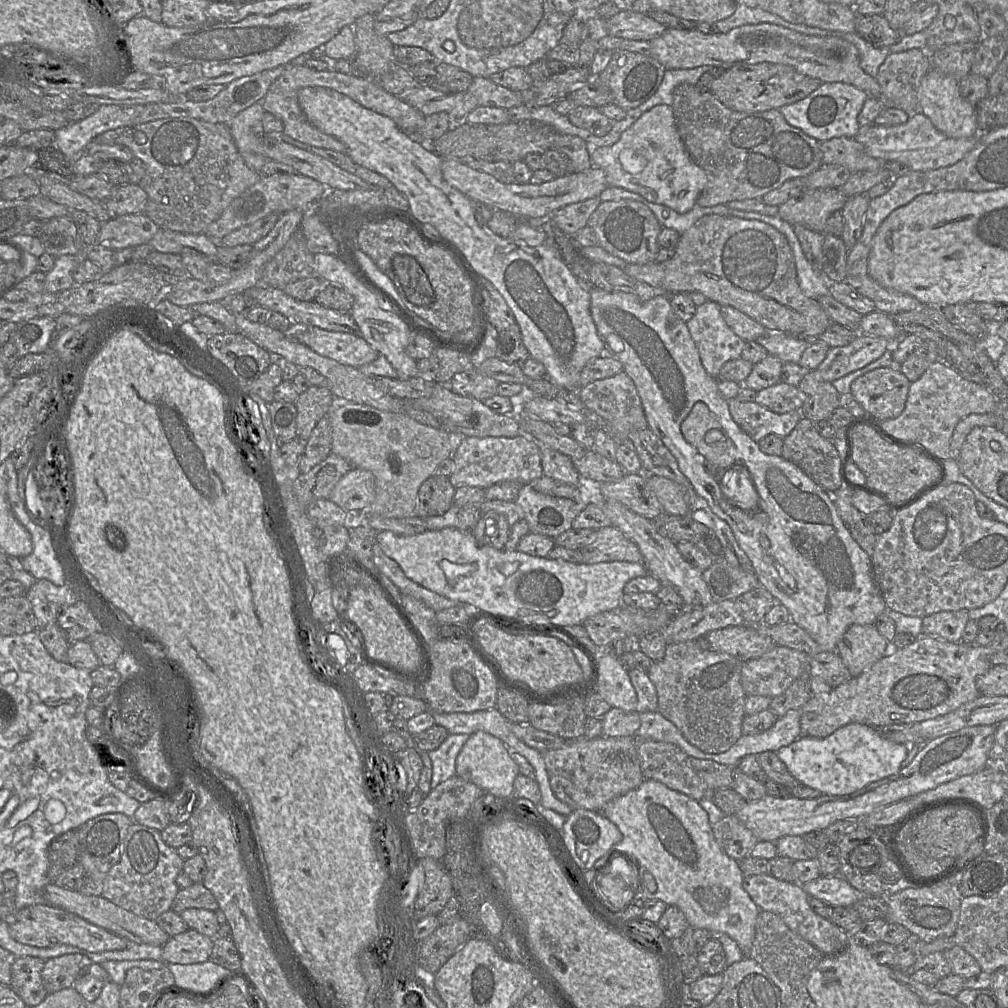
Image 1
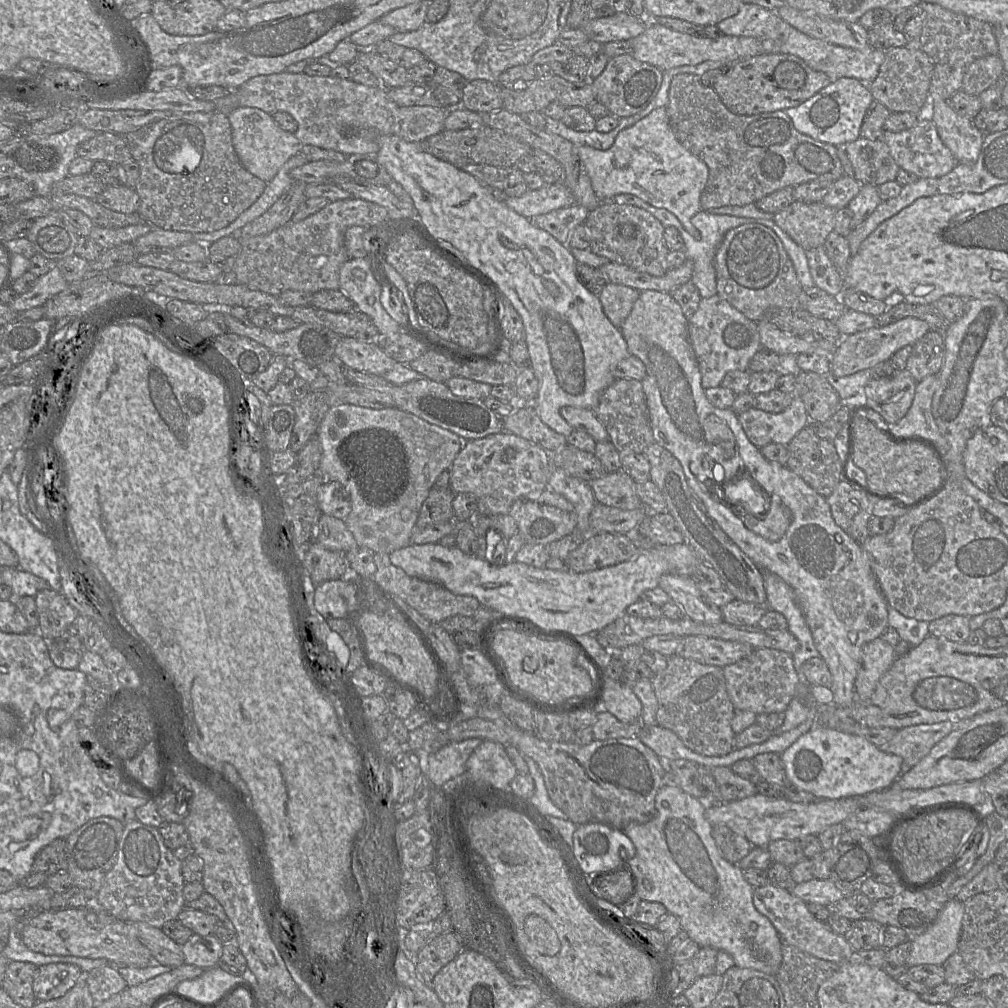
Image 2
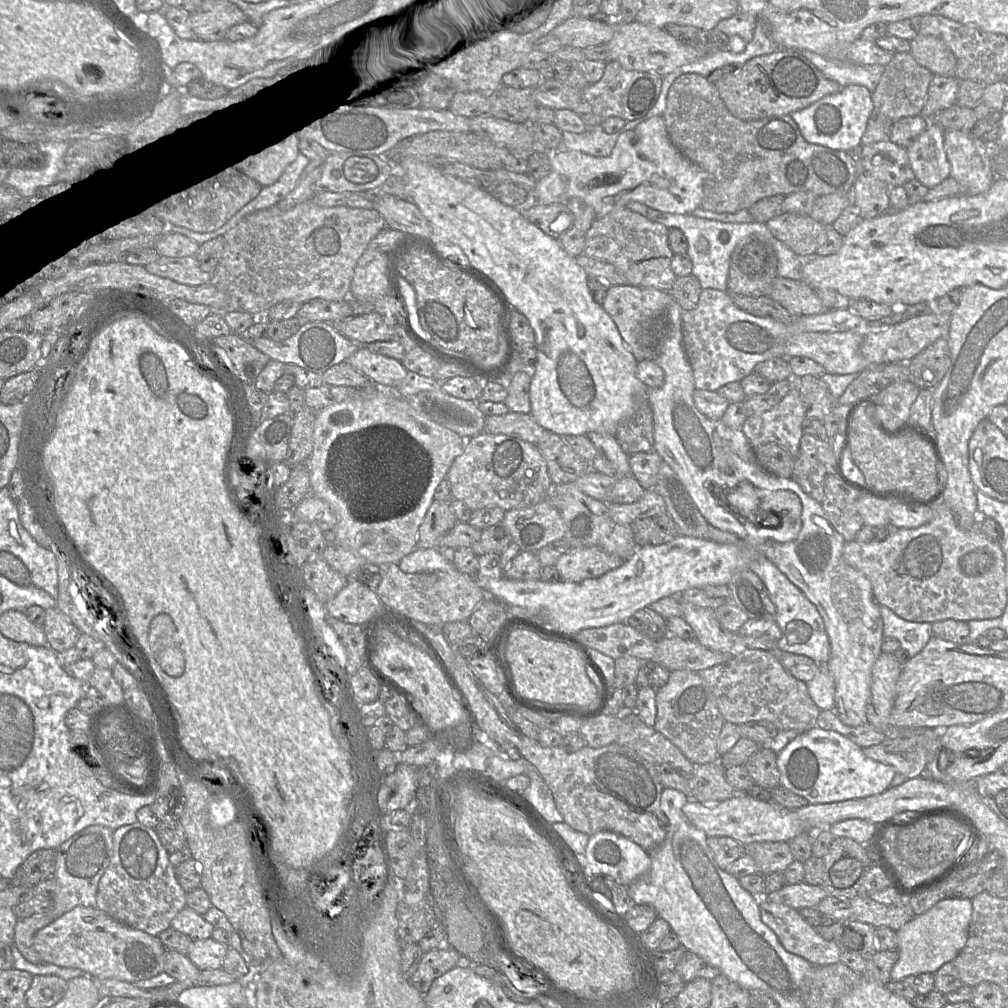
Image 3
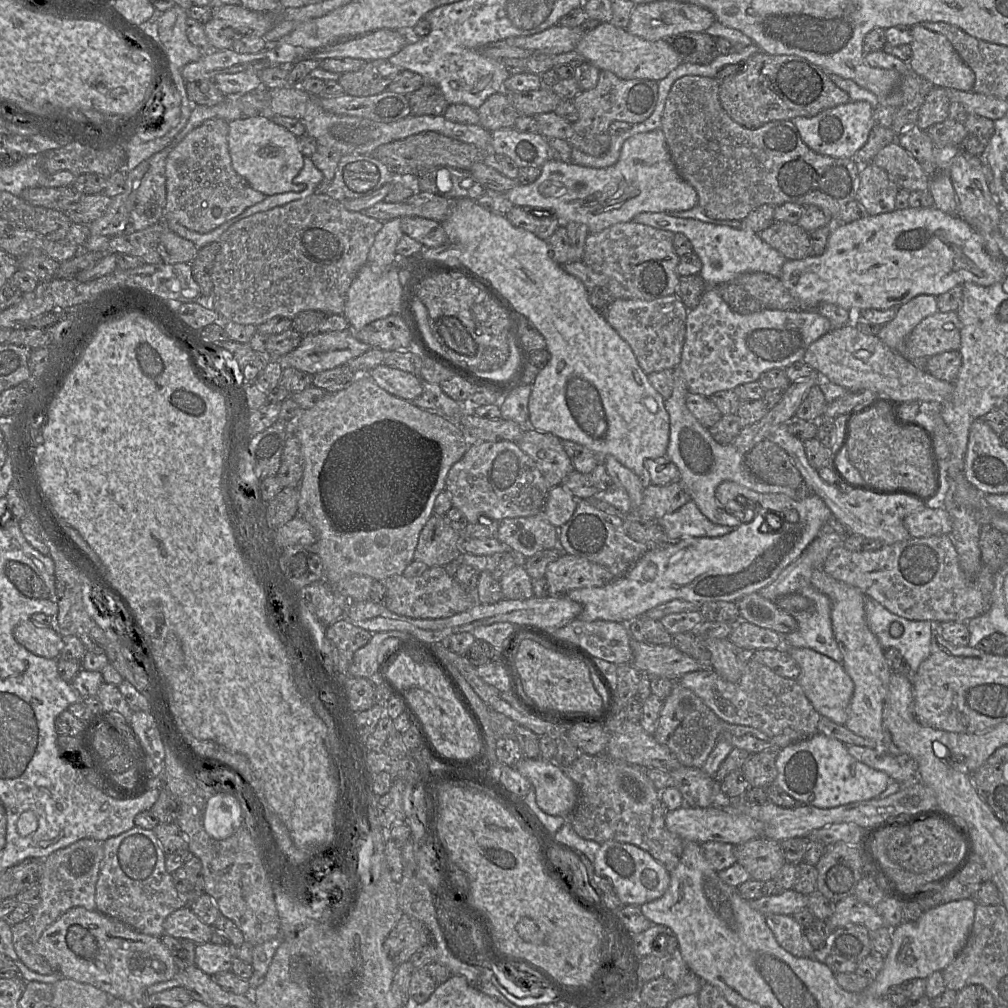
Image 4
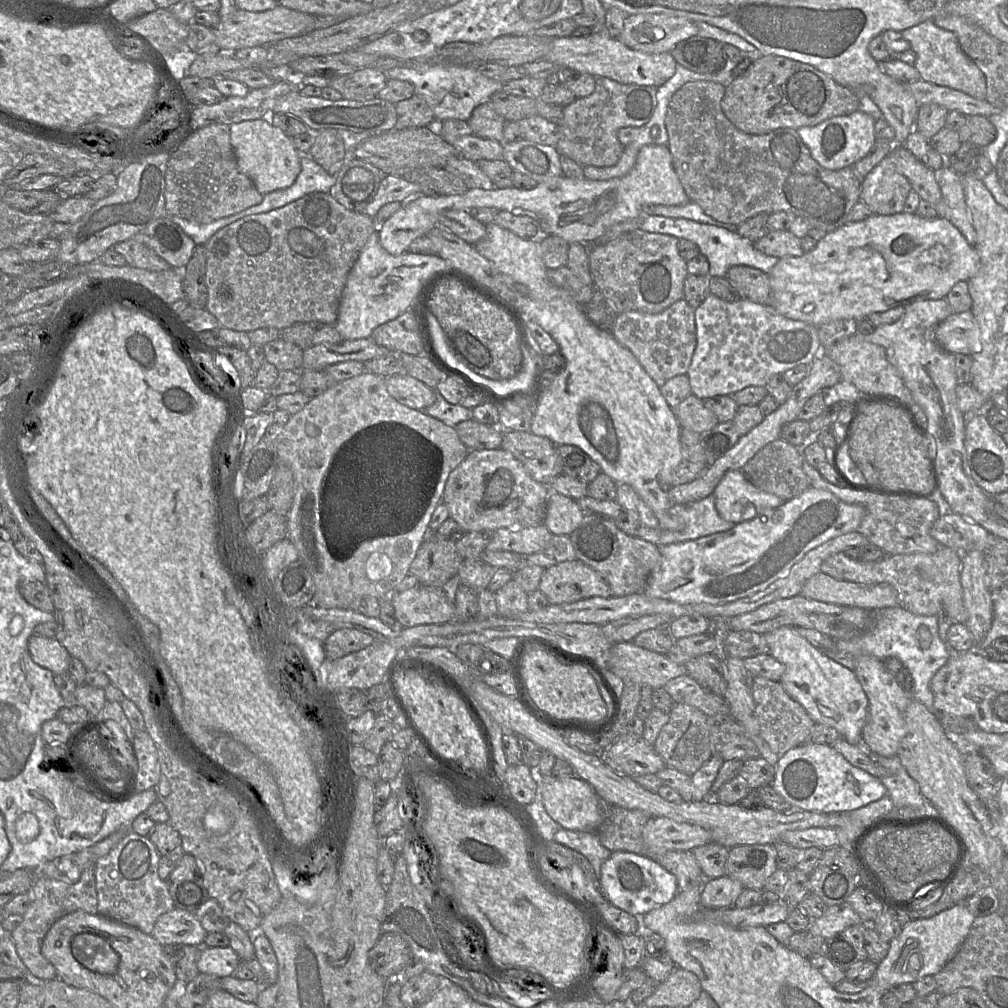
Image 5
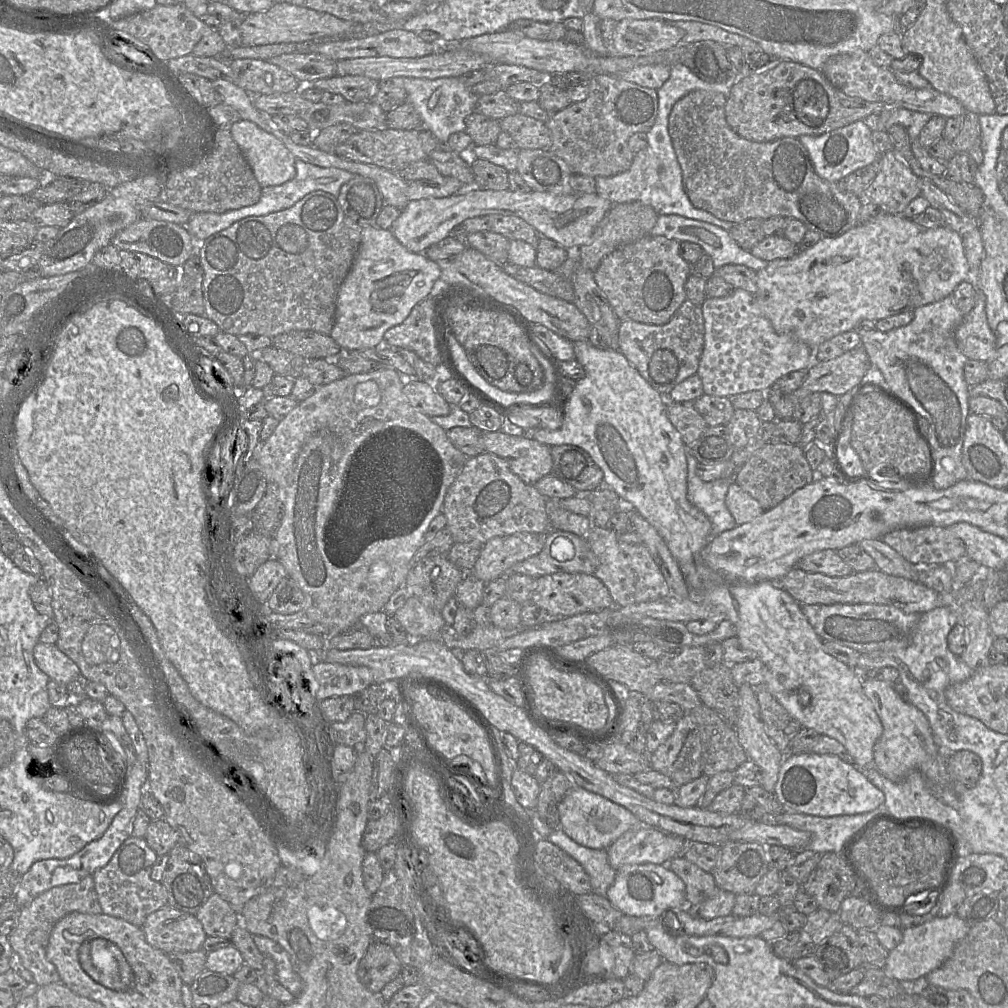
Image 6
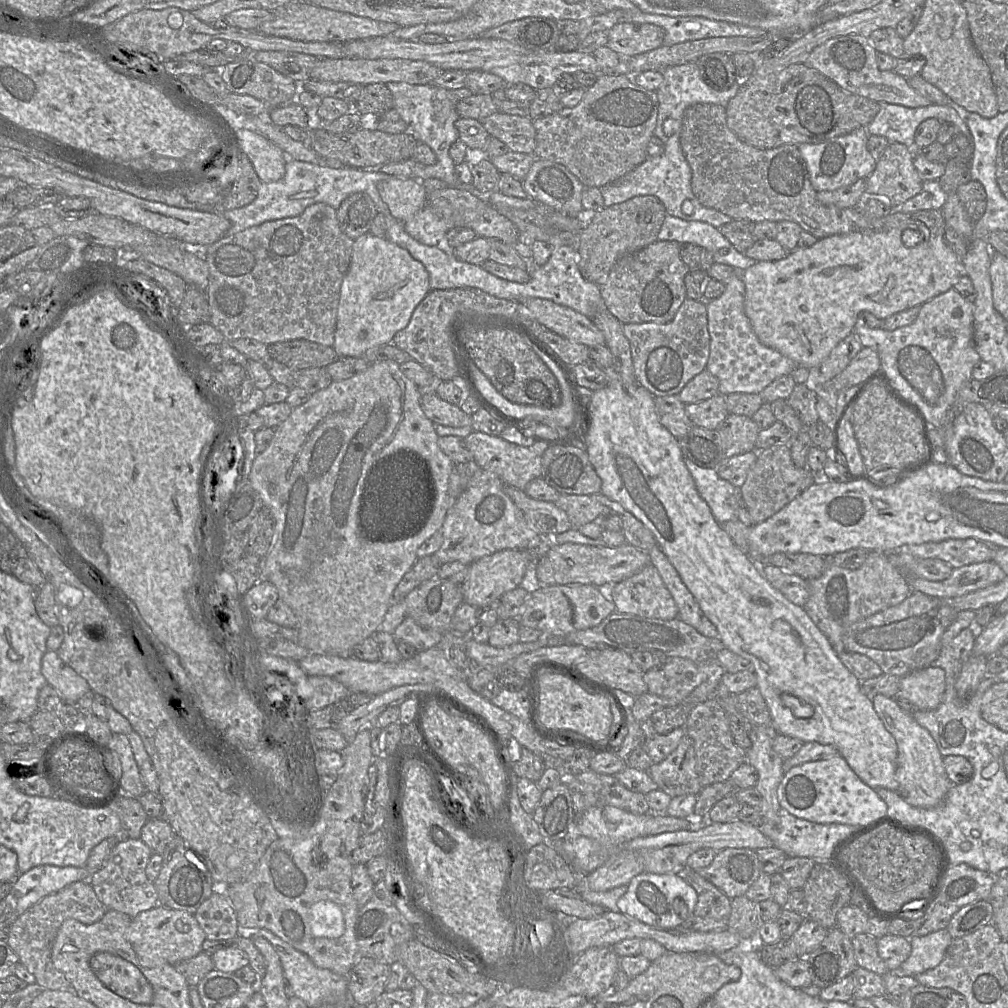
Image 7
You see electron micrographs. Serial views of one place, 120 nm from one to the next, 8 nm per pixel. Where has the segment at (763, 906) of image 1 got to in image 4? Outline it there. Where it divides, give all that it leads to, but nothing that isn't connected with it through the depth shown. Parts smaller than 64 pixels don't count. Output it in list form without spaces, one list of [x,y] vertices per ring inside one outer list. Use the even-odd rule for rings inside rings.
[[[769,914],[766,923],[773,932],[779,945],[790,954],[801,958],[817,958],[800,925],[791,915]]]

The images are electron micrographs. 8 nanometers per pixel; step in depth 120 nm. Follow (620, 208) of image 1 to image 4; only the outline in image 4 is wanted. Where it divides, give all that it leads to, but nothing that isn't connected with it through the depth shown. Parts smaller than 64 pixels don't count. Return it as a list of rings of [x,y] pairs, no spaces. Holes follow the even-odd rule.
[[[634,220],[614,224],[600,232],[589,233],[585,241],[582,262],[593,271],[608,278],[607,290],[614,299],[656,300],[675,294],[680,275],[677,272],[679,256],[673,247],[673,232],[640,224]]]

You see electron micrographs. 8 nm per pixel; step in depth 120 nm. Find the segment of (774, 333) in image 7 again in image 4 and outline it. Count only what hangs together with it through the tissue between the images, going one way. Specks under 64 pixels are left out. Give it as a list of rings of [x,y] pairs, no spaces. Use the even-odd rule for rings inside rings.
[[[907,208],[894,210],[893,212],[867,215],[844,225],[838,224],[829,237],[825,252],[821,255],[812,255],[799,260],[787,260],[782,267],[780,279],[790,294],[800,303],[801,309],[816,309],[820,303],[831,303],[849,311],[861,311],[865,309],[886,310],[898,308],[912,298],[919,295],[933,295],[935,297],[949,291],[958,285],[972,282],[983,287],[989,287],[1005,278],[1005,265],[993,259],[984,247],[980,234],[978,234],[966,221],[958,215],[950,215],[933,208]]]

